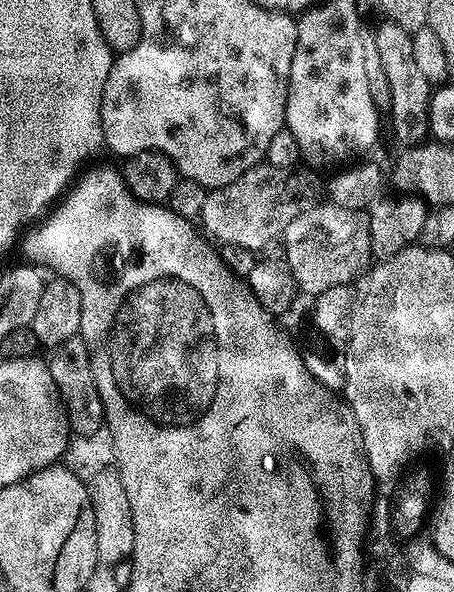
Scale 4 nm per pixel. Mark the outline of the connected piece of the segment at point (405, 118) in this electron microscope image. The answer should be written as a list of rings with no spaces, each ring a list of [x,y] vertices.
[[[387,21],[381,22],[376,36],[371,36],[370,43],[376,46],[375,62],[382,69],[382,73],[388,82],[390,89],[390,105],[386,109],[387,114],[392,114],[392,131],[396,139],[404,147],[414,147],[423,144],[429,138],[428,110],[432,100],[434,85],[426,81],[426,77],[420,72],[414,58],[414,45],[412,36],[402,25],[394,25]]]

